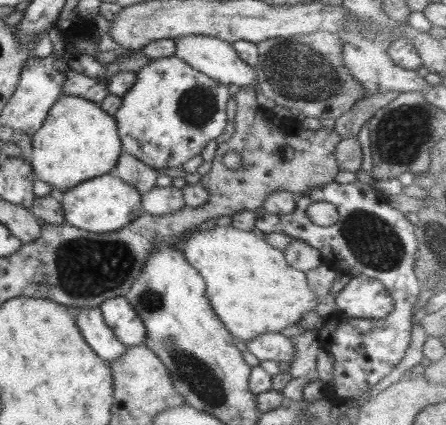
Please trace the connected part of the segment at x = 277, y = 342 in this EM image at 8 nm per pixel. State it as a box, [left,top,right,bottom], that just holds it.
[247,333,295,363]

